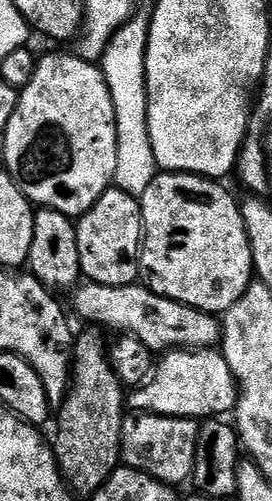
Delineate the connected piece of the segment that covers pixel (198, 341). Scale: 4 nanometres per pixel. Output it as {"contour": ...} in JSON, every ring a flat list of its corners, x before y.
{"contour":[[86,281,72,291,71,297,74,312,85,324,96,324,106,331,121,330,117,332,138,338,148,350,154,352,211,350,221,341,221,323,214,315,159,296,144,284,104,286]]}

